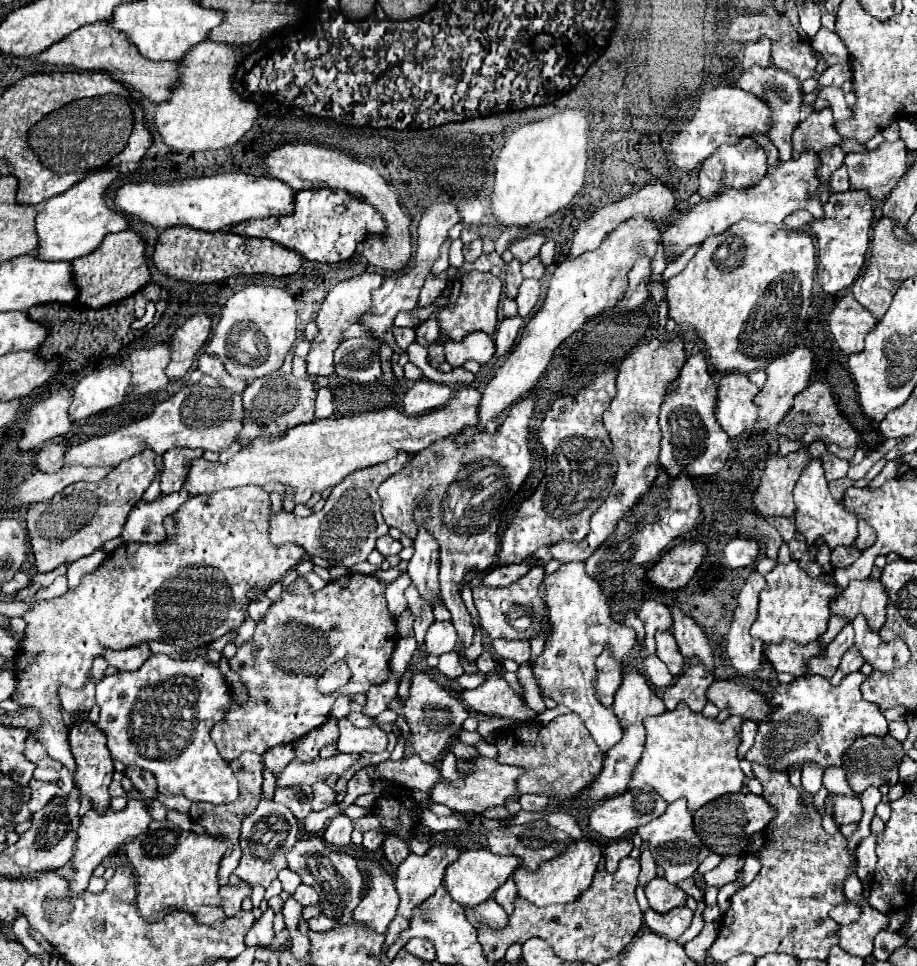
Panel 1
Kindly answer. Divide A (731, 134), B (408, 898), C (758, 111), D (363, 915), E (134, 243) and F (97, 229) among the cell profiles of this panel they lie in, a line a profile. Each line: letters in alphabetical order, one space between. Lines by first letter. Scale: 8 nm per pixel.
A C
B
D
E
F

